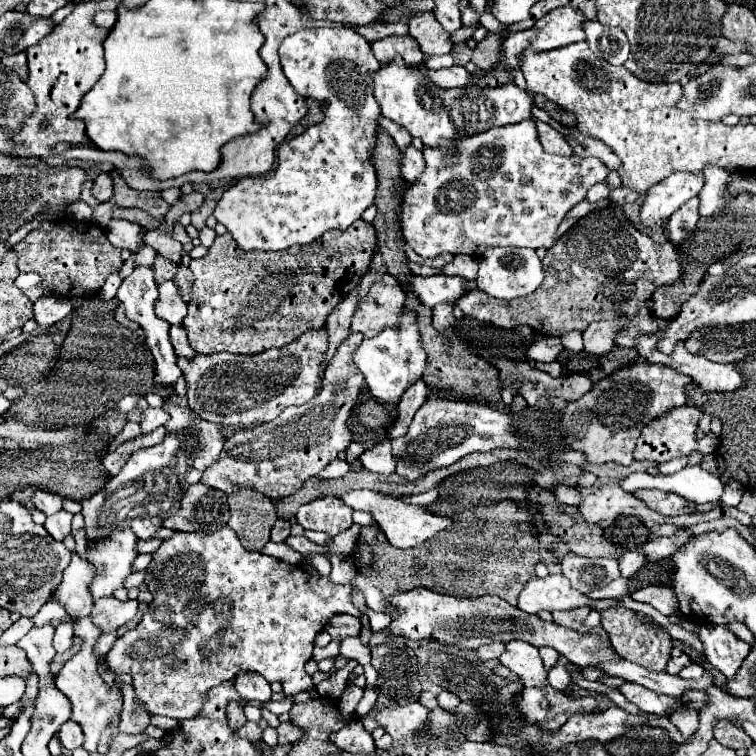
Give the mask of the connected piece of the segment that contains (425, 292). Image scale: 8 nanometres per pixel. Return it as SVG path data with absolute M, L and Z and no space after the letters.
M412 275L406 285L426 307L434 307L438 303L456 303L466 293L464 289L466 281L448 275L434 275L434 277Z

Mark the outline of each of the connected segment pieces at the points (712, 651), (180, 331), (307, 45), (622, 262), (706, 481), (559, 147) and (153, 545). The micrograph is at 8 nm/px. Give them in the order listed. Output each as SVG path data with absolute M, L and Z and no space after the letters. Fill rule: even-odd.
M704 625L698 637L704 645L706 661L728 679L736 675L750 651L750 645L740 641L726 625Z
M180 325L170 327L170 341L172 341L172 347L174 347L174 351L176 351L178 355L182 355L182 357L186 357L186 355L192 357L192 355L196 355L196 353L190 349L190 345L188 345L184 327L180 327Z
M352 25L304 29L288 35L280 45L278 55L282 71L294 91L318 99L326 117L320 125L308 127L302 135L278 147L276 169L266 175L240 179L218 201L214 209L216 221L230 231L234 241L244 251L280 251L292 245L308 245L322 237L328 229L344 231L362 217L364 209L374 203L376 195L376 171L368 161L370 151L376 145L376 119L380 115L380 107L372 95L372 71L378 71L382 65L374 57L370 43L364 41L364 37L360 37Z
M620 207L594 211L580 219L552 249L548 249L542 263L544 283L532 295L510 301L508 305L498 305L486 299L480 303L458 303L458 307L466 317L474 317L502 329L514 329L514 325L522 323L554 337L562 337L574 329L584 331L592 321L626 317L626 327L616 333L616 345L634 347L634 337L660 329L658 319L650 317L650 297L654 289L674 283L682 269L676 259L674 245L660 245L646 233L634 229ZM488 313L496 313L496 321L488 321Z
M686 467L674 475L656 477L648 473L630 473L620 481L620 487L628 493L636 489L662 489L684 495L692 503L716 503L724 493L724 483L702 467Z
M536 121L536 131L540 137L540 145L544 147L546 153L556 153L556 155L572 155L572 147L568 145L568 141L562 137L560 131L556 131L554 127Z
M152 538L149 540L138 539L136 543L136 551L139 554L154 553L156 549L161 545L162 539Z

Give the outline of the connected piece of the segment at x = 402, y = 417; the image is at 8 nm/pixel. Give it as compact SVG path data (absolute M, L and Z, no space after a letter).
M420 379L416 381L414 385L410 385L398 405L398 417L394 421L394 425L390 427L388 431L388 437L390 439L398 439L398 437L404 437L408 433L408 425L414 417L414 413L420 409L420 405L424 403L424 397L426 397L426 391L428 387L424 387L426 383Z

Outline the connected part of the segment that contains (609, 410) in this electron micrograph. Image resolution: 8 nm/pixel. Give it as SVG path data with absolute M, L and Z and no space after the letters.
M648 361L634 363L632 367L618 369L616 373L600 379L592 391L582 395L578 401L568 403L558 431L564 433L562 441L586 455L586 461L592 465L602 465L616 461L620 465L630 465L632 451L640 429L652 419L660 417L672 407L686 403L686 385L692 383L692 377L674 371L668 365L654 365Z

